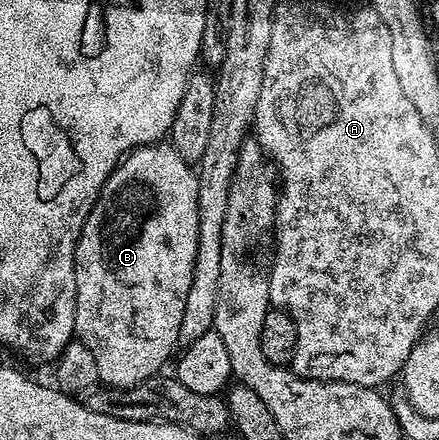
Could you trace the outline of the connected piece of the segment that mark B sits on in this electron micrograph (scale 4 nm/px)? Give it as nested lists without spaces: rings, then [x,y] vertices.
[[[168,143],[140,145],[121,158],[120,163],[111,171],[111,175],[103,183],[97,202],[91,207],[87,219],[83,223],[83,231],[75,243],[75,327],[76,340],[91,351],[95,358],[97,379],[102,386],[110,389],[126,389],[135,383],[143,383],[147,379],[158,376],[161,369],[174,356],[178,348],[179,323],[183,317],[183,303],[187,301],[187,290],[191,287],[193,264],[197,254],[197,232],[199,231],[199,207],[197,206],[197,174],[190,162],[182,159],[173,146]]]

